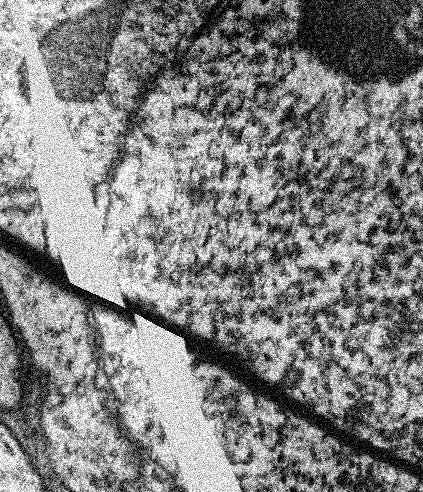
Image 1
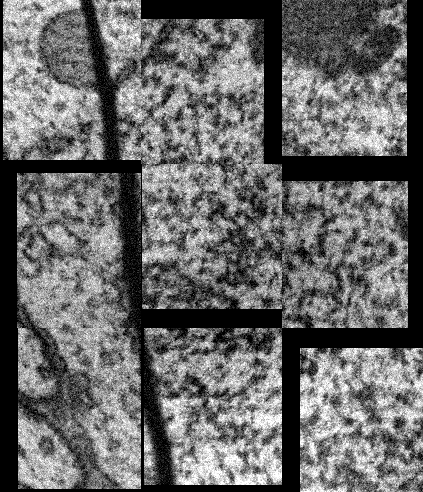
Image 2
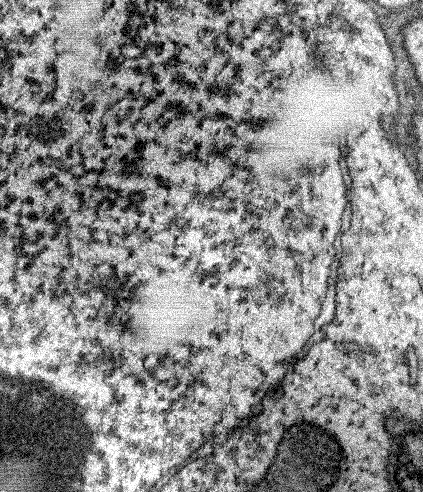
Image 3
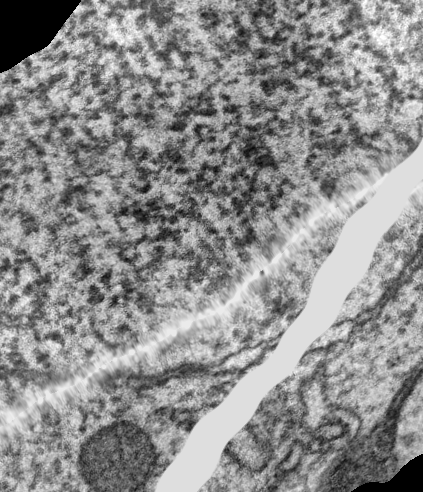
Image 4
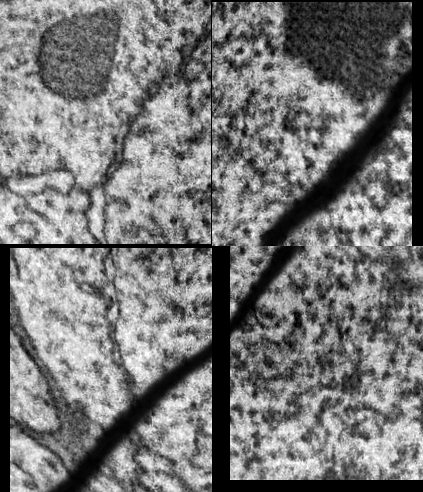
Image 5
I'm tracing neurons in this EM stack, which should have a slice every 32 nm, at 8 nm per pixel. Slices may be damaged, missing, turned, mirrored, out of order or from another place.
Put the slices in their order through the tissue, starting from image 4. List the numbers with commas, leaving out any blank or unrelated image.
4, 2, 5, 1, 3

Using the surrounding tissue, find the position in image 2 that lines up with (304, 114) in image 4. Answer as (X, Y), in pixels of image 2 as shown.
(251, 401)

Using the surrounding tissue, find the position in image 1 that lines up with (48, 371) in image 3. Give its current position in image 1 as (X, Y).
(352, 93)

